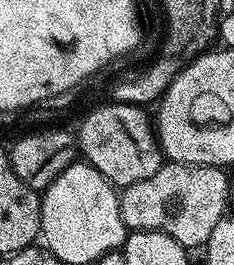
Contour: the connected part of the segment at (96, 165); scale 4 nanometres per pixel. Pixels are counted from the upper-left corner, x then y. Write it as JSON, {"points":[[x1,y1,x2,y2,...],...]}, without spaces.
{"points":[[109,101,104,107,93,108,79,123,77,147,82,158,116,189,137,185,137,181,153,177,164,165,159,136,155,133,152,116,146,113,142,106]]}

